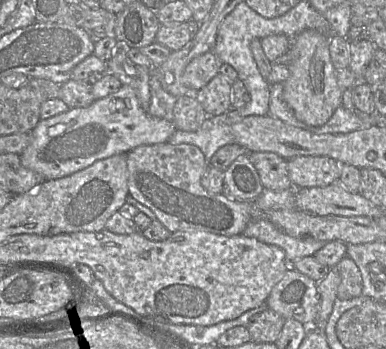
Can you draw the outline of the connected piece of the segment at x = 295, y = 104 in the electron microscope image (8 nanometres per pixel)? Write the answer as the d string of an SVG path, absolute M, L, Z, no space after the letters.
M305 30L291 41L287 55L281 56L274 63L285 63L290 75L283 83L283 98L295 117L310 126L323 126L342 105L343 89L336 77L336 68L330 57L330 37L316 30Z

